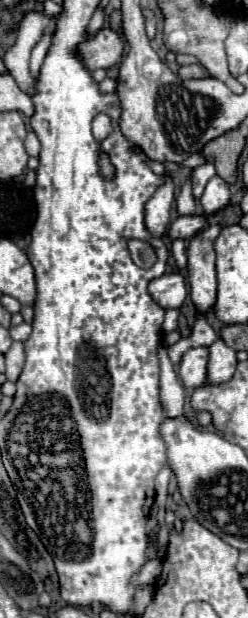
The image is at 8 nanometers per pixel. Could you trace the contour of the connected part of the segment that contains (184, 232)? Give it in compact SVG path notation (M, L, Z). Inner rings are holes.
M193 214L193 216L179 216L171 228L169 228L169 238L183 238L189 240L193 238L197 232L201 232L207 224L207 216L205 214Z

